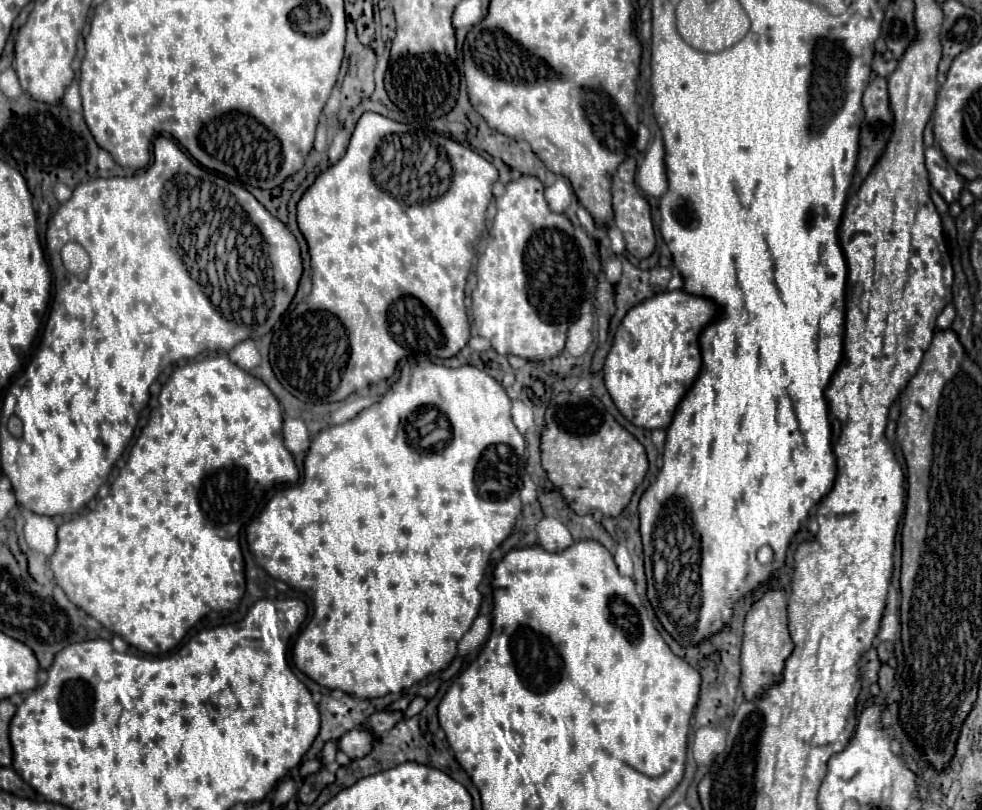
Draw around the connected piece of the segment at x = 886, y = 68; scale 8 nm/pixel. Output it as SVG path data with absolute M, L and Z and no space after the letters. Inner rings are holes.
M876 55L876 57L874 57L874 65L872 65L872 69L874 69L880 77L890 77L890 75L894 73L896 67L898 67L898 61L896 61L896 59L886 61L882 55Z

